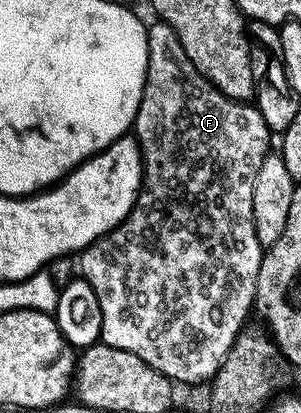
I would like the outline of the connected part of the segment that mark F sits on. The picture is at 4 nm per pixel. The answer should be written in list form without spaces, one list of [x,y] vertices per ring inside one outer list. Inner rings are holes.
[[[155,21],[155,24],[150,24],[147,27],[147,76],[141,93],[141,105],[135,114],[133,134],[136,141],[139,142],[139,148],[143,151],[143,166],[145,168],[143,186],[139,188],[139,195],[135,199],[135,208],[132,209],[130,216],[122,225],[115,228],[111,234],[104,235],[96,243],[92,243],[78,256],[78,259],[80,258],[79,267],[83,270],[80,272],[82,278],[86,279],[87,284],[95,290],[95,296],[101,305],[102,342],[108,343],[113,349],[121,349],[141,357],[141,361],[145,361],[145,365],[157,369],[157,373],[161,373],[165,378],[174,381],[176,384],[203,382],[203,384],[206,384],[215,378],[223,359],[231,352],[231,346],[235,344],[239,332],[244,330],[245,324],[248,322],[248,320],[246,321],[247,314],[252,314],[253,311],[255,282],[259,276],[259,266],[263,260],[265,248],[258,243],[255,236],[253,205],[249,201],[243,201],[243,203],[231,202],[235,199],[235,190],[238,187],[247,189],[252,186],[261,163],[265,161],[268,152],[272,150],[271,139],[273,139],[273,133],[265,125],[265,117],[261,117],[258,107],[250,102],[231,99],[227,95],[222,95],[189,61],[185,49],[181,49],[181,41],[177,41],[177,33],[173,33],[170,25],[162,21]],[[167,211],[177,211],[177,215],[171,213],[171,217],[177,217],[177,221],[181,219],[179,215],[183,211],[199,213],[199,219],[203,219],[203,223],[193,233],[185,235],[183,243],[179,245],[179,249],[175,251],[175,255],[169,261],[167,261]]]

